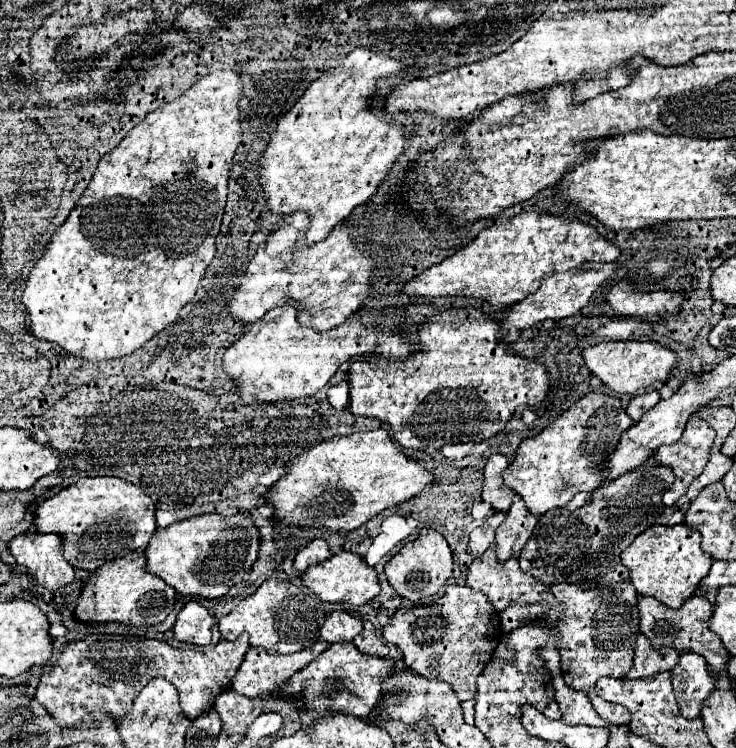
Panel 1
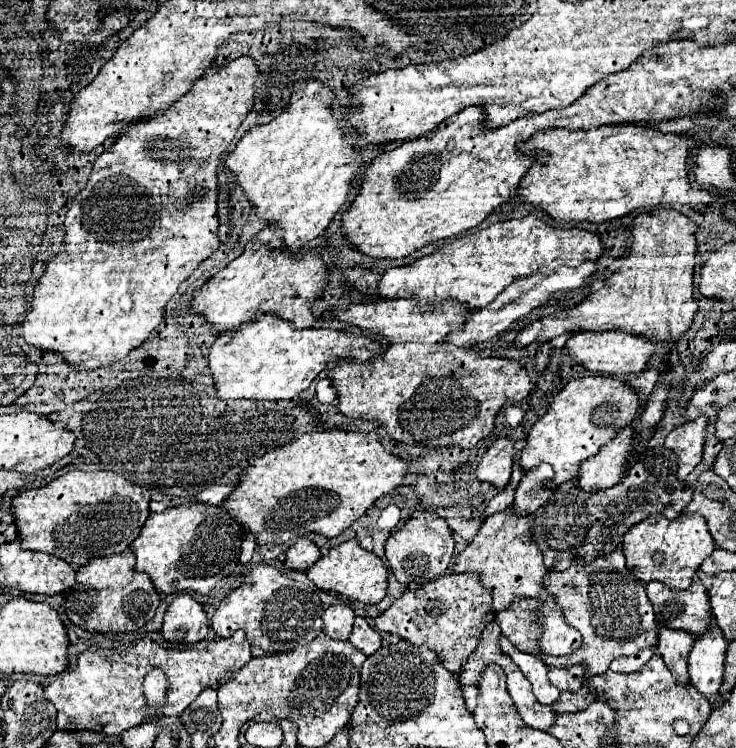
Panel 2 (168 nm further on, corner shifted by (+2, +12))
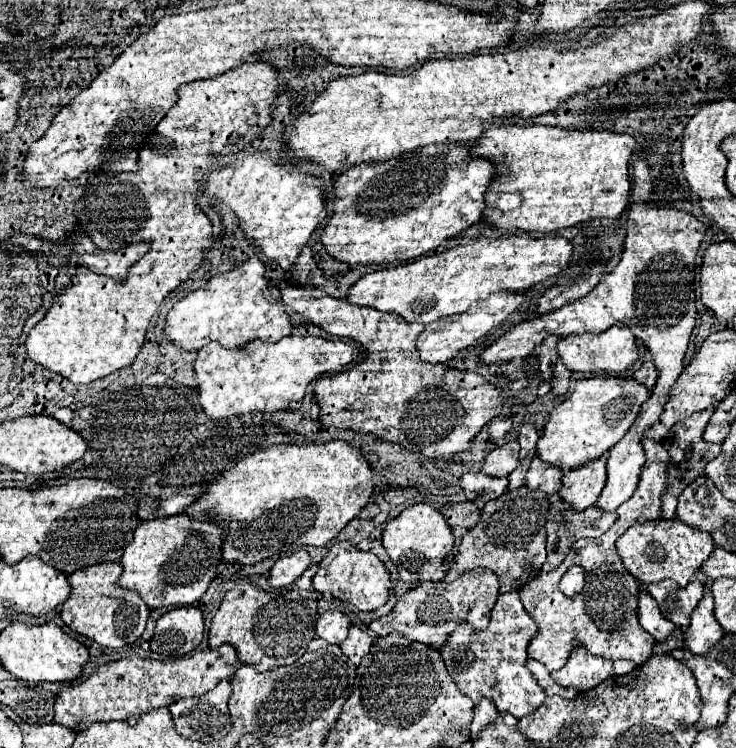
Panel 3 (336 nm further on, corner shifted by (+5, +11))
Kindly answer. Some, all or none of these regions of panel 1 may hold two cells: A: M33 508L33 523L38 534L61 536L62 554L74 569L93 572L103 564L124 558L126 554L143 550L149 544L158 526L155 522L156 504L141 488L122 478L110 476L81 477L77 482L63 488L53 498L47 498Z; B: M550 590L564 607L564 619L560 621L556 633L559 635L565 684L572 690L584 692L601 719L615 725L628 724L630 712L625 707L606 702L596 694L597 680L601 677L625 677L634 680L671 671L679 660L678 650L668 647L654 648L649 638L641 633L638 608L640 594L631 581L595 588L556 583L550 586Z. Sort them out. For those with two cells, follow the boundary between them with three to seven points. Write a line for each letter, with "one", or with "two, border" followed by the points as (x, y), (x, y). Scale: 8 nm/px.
A: one
B: two, border (641, 633), (636, 638), (632, 664), (623, 676)

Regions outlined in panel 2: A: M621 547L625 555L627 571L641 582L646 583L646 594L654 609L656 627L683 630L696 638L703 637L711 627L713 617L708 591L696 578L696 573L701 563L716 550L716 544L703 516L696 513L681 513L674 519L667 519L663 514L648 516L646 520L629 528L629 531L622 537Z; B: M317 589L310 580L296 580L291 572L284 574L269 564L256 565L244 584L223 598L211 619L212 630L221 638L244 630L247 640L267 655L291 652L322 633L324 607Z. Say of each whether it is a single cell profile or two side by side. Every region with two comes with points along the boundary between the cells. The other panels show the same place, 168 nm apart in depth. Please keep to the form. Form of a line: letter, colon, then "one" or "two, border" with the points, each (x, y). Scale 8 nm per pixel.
A: two, border (695, 577), (684, 589), (673, 589), (656, 580), (646, 583)
B: one

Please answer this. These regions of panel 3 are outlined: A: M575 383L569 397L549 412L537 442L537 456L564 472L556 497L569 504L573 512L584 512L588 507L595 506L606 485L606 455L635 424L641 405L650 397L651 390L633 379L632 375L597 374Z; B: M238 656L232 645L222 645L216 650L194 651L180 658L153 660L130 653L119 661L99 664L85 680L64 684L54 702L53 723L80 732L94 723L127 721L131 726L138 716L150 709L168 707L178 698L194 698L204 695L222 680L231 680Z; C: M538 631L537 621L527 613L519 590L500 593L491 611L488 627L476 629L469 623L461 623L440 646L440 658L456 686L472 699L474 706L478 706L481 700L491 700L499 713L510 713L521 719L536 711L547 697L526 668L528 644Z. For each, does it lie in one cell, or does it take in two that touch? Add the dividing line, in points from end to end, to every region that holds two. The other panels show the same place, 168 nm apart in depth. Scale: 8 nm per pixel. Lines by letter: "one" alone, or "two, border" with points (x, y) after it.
A: two, border (605, 456), (599, 456), (581, 466), (568, 469), (564, 473)
B: one
C: one

